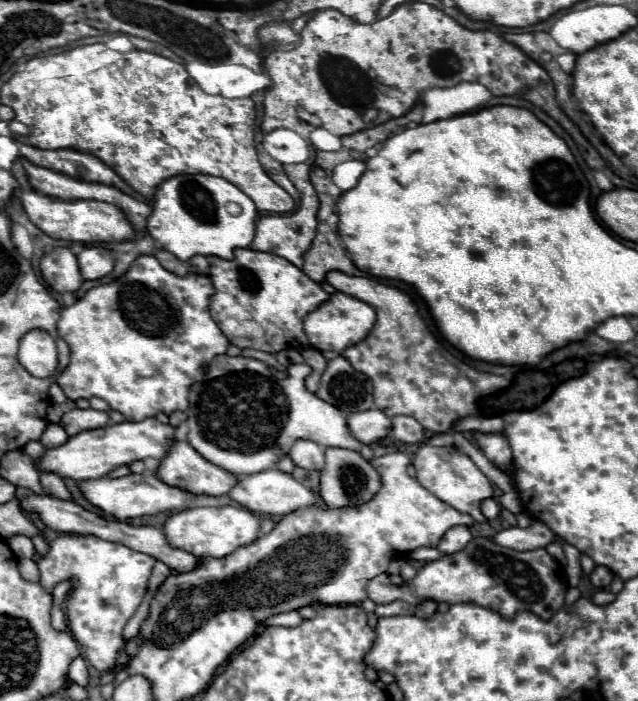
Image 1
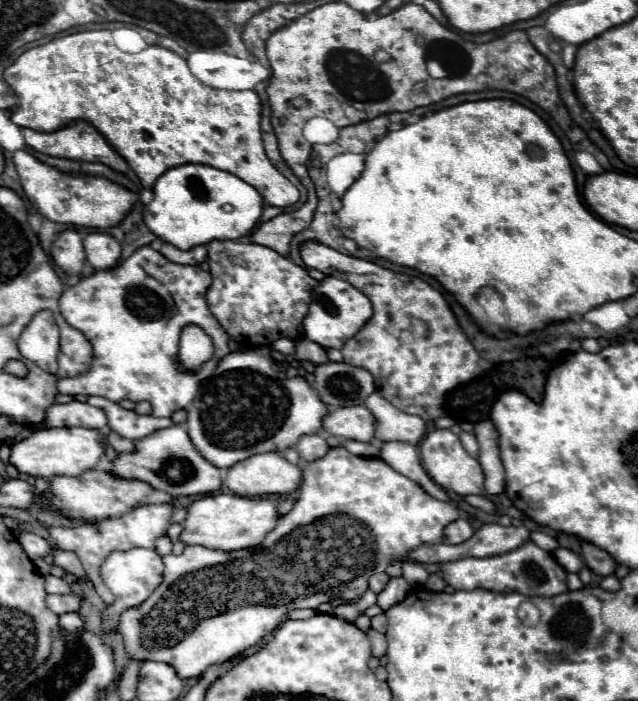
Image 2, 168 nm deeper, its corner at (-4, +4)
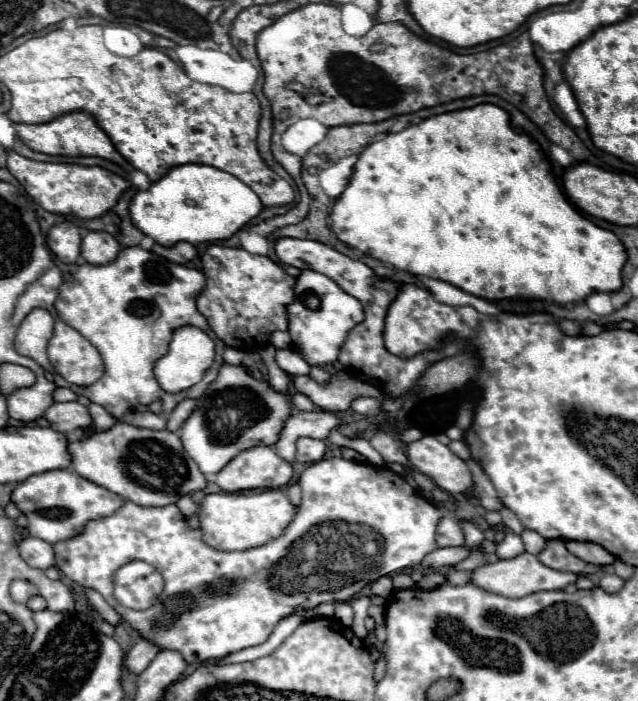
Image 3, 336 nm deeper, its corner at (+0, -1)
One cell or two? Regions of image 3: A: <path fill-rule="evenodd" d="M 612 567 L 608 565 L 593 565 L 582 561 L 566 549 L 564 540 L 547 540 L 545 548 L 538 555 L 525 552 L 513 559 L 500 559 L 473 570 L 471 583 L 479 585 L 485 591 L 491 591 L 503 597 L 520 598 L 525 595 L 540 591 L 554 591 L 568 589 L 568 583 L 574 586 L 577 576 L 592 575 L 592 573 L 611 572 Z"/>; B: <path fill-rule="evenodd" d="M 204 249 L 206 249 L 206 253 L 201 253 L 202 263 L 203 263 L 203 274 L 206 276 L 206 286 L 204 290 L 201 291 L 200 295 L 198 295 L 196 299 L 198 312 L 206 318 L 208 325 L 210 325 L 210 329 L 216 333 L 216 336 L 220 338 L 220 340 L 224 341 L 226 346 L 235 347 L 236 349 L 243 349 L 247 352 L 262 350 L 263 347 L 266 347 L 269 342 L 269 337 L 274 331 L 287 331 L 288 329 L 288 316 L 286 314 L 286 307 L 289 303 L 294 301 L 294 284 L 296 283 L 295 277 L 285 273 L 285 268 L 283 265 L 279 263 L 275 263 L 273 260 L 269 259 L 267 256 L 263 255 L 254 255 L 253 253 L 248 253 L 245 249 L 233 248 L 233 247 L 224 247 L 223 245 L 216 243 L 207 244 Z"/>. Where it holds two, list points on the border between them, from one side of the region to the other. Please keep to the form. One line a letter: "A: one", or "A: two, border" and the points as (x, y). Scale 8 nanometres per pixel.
A: two, border (537, 556), (543, 564), (558, 570), (572, 572), (576, 576)
B: one

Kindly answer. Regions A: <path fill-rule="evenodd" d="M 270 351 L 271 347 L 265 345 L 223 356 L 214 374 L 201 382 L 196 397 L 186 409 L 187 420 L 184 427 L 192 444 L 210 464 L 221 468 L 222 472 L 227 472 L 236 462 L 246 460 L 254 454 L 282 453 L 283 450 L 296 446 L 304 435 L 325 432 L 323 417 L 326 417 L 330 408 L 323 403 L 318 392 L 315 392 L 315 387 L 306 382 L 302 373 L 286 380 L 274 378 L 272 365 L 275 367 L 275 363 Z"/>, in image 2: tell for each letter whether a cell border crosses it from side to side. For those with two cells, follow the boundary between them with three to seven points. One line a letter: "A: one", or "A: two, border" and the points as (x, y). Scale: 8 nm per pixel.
A: one

